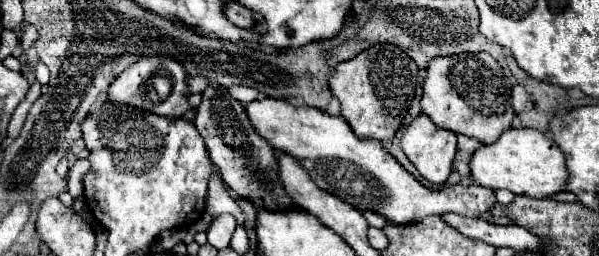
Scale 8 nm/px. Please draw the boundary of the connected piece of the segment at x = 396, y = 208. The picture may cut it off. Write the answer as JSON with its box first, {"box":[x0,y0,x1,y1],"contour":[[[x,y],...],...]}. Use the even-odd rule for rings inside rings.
{"box":[246,100,496,224],"contour":[[[254,100],[246,104],[252,126],[278,152],[288,152],[298,158],[310,172],[310,178],[326,192],[350,202],[360,212],[376,212],[394,224],[414,224],[426,216],[458,214],[466,218],[480,218],[496,204],[496,194],[490,188],[476,184],[444,186],[440,190],[420,184],[382,144],[374,138],[358,138],[342,116],[330,116],[310,106],[292,106],[286,100]]]}

